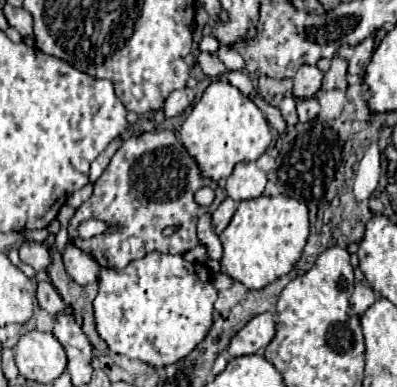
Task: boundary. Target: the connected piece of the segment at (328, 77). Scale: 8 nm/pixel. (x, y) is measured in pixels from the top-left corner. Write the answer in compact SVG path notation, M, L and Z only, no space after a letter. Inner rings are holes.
M340 56L332 58L332 66L330 66L330 70L324 74L324 84L322 84L322 88L324 88L324 90L339 89L346 91L348 87L347 69L348 62L346 58L340 58Z

